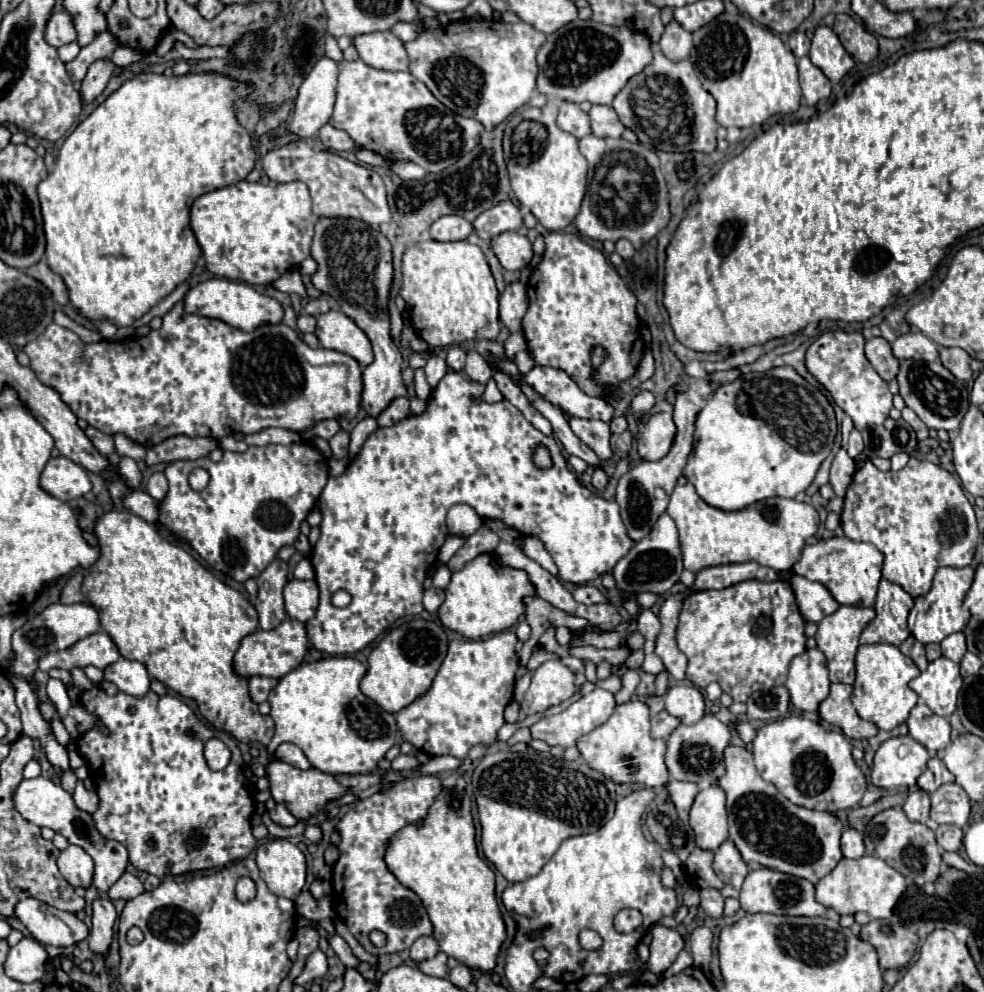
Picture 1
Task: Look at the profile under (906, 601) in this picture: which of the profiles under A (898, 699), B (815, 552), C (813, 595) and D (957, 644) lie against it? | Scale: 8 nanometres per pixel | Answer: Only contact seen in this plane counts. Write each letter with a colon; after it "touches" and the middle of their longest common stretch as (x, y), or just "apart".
A: touches (880, 642)
B: touches (876, 592)
C: apart
D: apart

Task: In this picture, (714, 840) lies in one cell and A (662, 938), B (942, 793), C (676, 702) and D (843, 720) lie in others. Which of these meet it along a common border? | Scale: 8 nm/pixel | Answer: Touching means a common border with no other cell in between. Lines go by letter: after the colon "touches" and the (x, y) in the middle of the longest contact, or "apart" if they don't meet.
A: apart
B: apart
C: apart
D: apart

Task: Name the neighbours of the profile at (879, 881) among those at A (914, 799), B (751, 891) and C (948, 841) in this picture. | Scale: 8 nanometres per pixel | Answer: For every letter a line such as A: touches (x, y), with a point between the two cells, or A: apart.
A: apart
B: touches (818, 901)
C: apart

